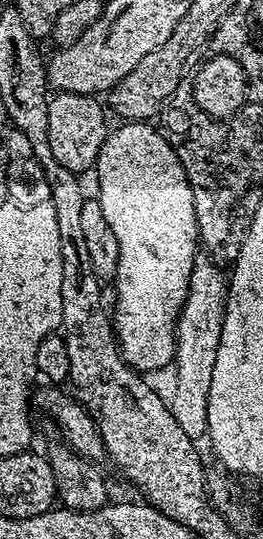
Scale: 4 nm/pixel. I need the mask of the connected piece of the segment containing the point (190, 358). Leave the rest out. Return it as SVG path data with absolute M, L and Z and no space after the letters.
M198 255L193 262L187 298L177 319L177 381L173 384L173 397L170 395L167 400L183 434L194 438L204 437L209 431L207 394L211 394L211 373L215 370L215 354L219 354L219 338L223 334L226 295L227 276L222 265L214 264L208 255Z

